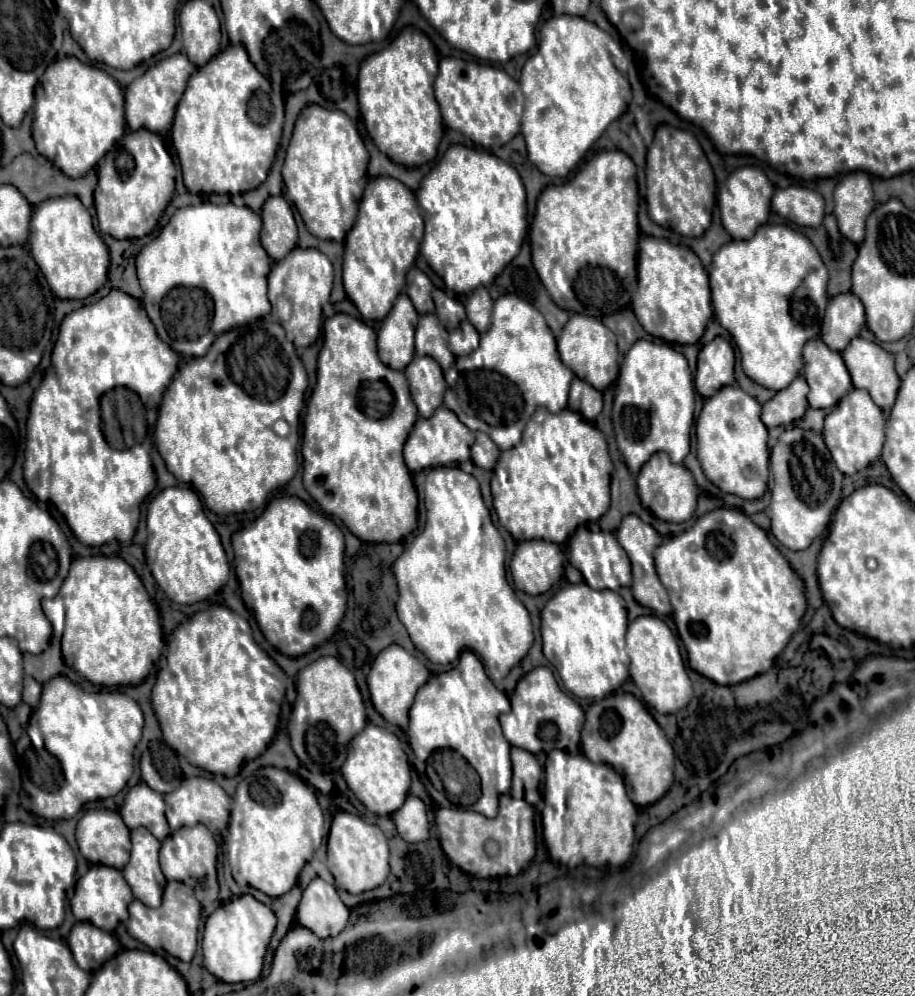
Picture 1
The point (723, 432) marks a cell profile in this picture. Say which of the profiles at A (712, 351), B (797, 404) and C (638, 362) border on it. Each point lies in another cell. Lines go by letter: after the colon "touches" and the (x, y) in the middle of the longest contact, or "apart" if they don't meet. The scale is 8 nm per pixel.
A: touches (713, 394)
B: touches (760, 417)
C: touches (692, 430)

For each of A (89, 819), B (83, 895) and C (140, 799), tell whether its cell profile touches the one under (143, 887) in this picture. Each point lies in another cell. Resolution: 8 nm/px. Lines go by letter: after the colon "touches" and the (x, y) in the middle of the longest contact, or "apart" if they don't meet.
A: touches (130, 849)
B: touches (127, 883)
C: touches (149, 831)

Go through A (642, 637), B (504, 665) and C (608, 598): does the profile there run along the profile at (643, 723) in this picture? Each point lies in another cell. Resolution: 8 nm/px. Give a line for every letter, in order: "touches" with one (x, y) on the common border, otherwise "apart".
A: touches (646, 705)
B: apart
C: touches (606, 696)

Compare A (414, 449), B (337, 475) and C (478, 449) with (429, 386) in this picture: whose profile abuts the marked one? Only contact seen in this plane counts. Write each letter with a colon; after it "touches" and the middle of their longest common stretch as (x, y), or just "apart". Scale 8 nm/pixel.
A: touches (432, 413)
B: touches (410, 393)
C: apart

